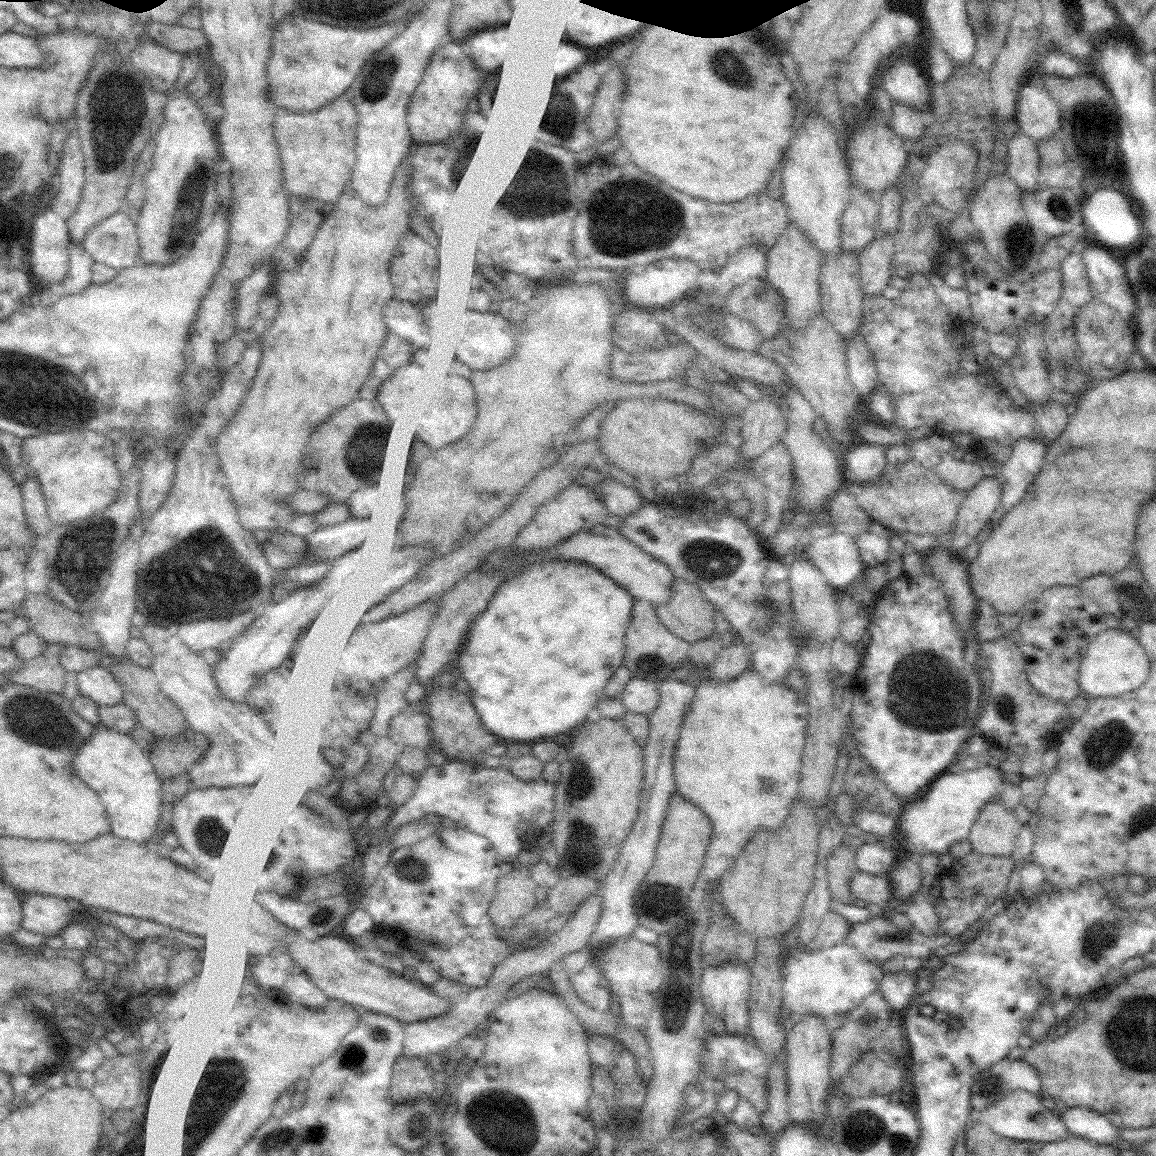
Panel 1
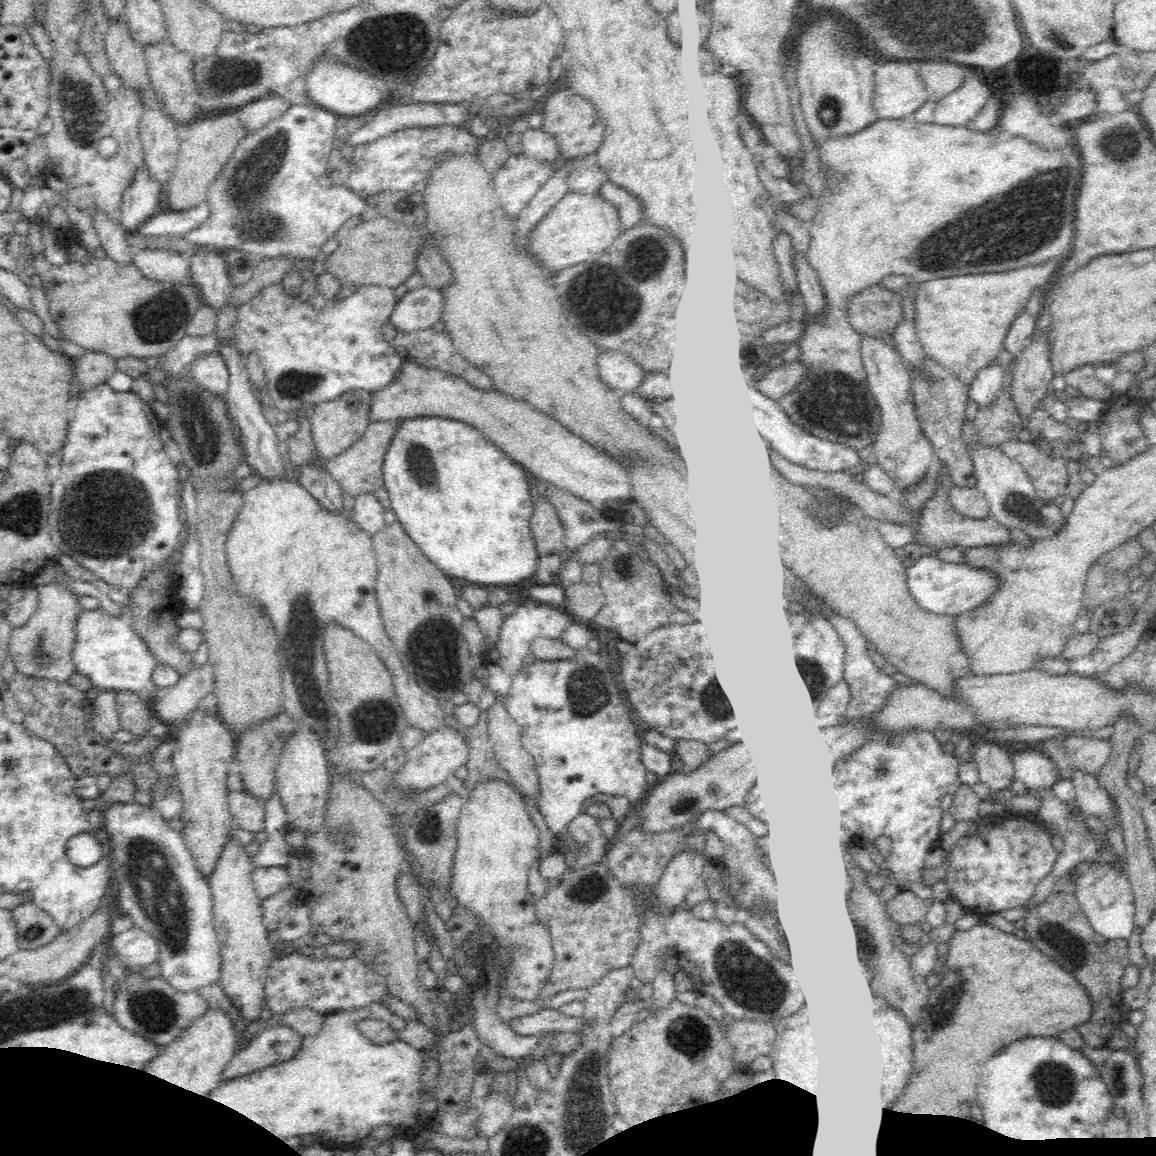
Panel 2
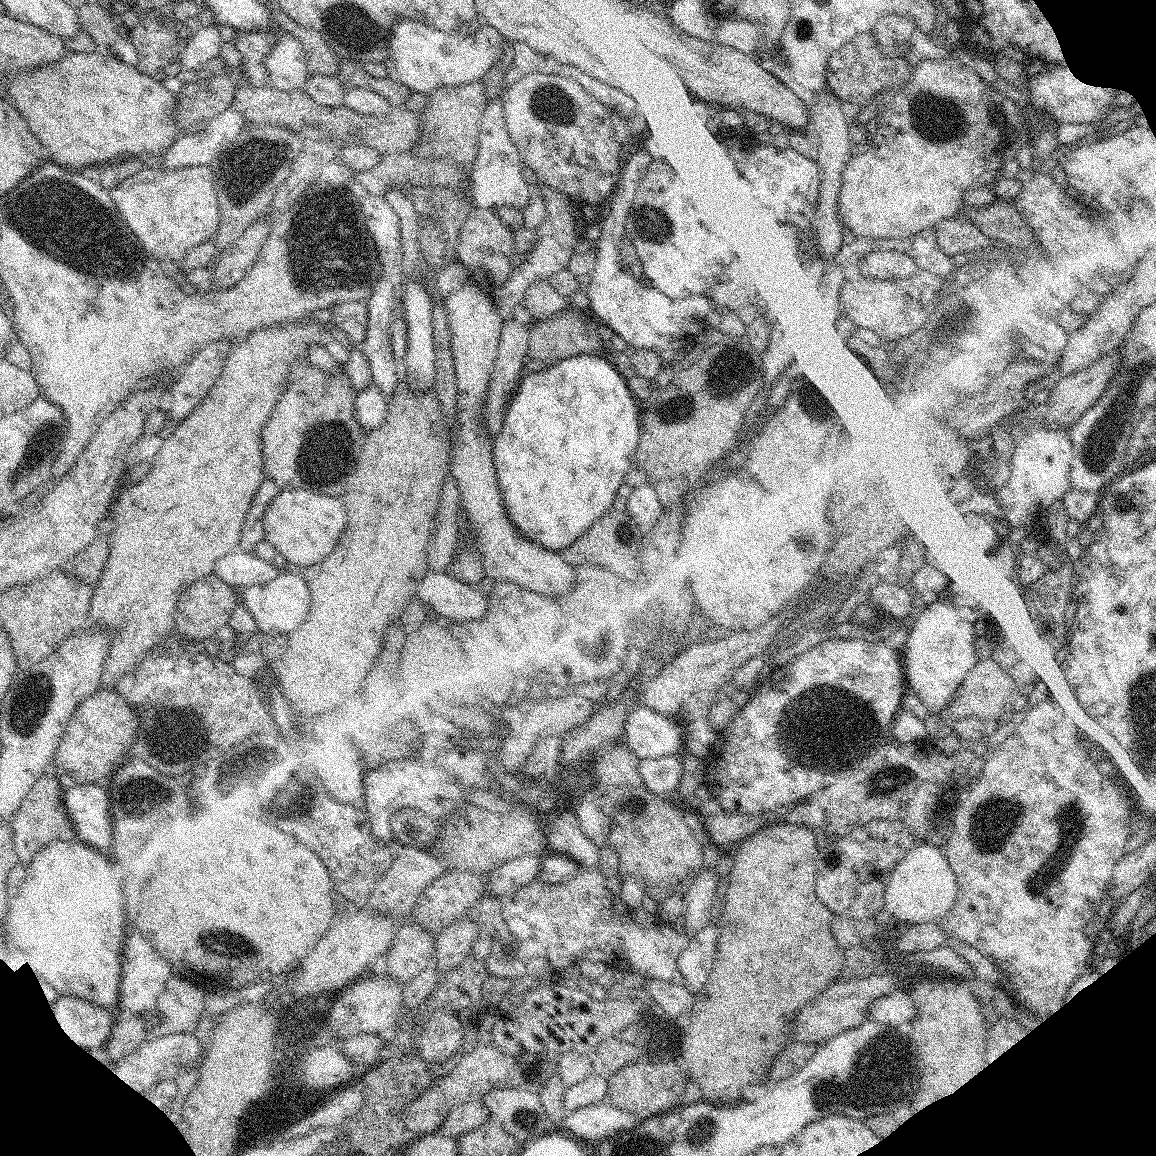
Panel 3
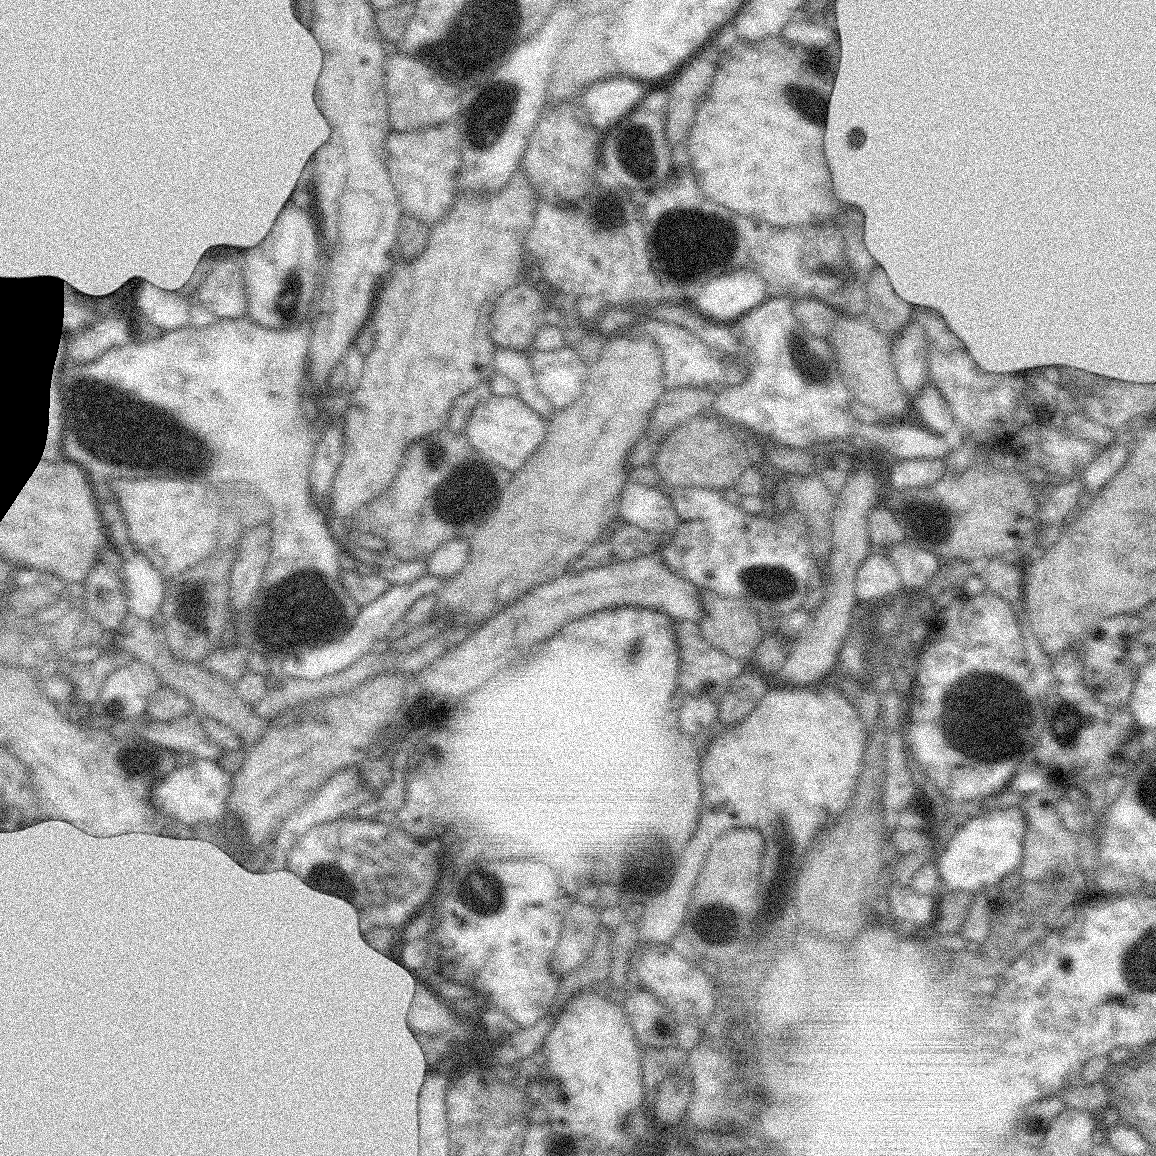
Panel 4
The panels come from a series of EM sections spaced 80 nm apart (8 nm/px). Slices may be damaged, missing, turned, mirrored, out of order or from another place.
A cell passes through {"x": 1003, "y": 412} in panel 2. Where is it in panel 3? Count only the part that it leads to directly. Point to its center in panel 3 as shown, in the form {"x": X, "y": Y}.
{"x": 388, "y": 134}

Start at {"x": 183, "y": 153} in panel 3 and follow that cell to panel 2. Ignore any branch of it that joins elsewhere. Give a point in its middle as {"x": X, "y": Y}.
{"x": 988, "y": 384}

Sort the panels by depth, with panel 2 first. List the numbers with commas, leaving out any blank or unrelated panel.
2, 4, 3, 1

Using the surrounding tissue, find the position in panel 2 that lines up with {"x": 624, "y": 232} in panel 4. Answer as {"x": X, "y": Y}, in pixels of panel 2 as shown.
{"x": 462, "y": 34}

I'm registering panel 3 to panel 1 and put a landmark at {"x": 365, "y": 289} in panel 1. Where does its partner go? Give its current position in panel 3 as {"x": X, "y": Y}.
{"x": 187, "y": 556}

